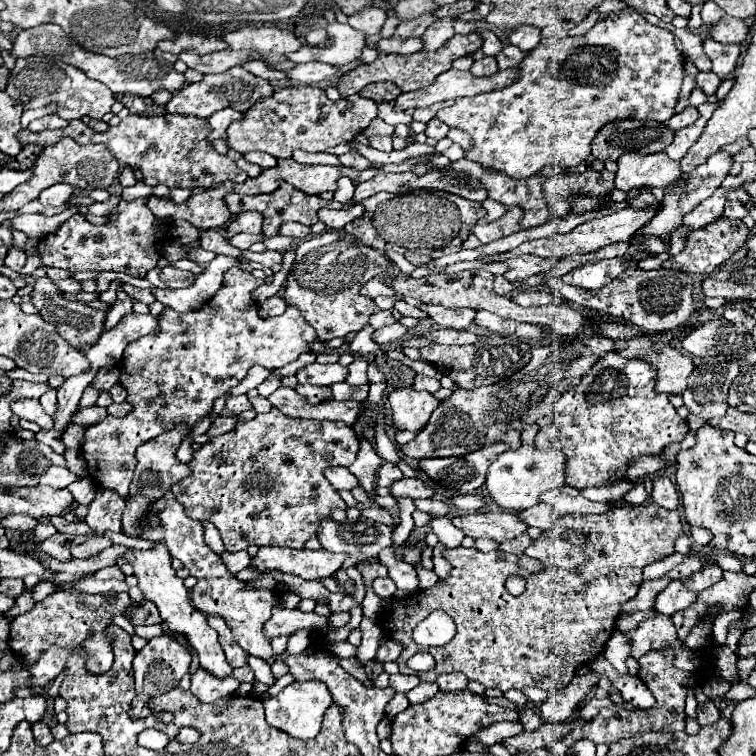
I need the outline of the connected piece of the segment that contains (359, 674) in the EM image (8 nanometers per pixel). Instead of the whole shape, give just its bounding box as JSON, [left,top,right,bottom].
[341,658,373,686]

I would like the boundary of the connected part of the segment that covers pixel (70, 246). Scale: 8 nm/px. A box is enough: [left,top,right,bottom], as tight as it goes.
[37,198,164,278]

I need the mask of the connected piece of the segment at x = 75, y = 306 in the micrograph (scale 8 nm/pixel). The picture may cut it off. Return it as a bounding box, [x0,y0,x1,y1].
[31,278,105,348]

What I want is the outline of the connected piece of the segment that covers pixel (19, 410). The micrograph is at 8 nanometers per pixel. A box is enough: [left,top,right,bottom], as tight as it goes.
[11,398,53,430]

